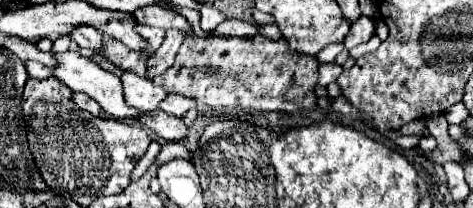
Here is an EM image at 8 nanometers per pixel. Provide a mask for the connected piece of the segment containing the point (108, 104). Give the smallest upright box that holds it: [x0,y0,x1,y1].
[53,51,145,121]

